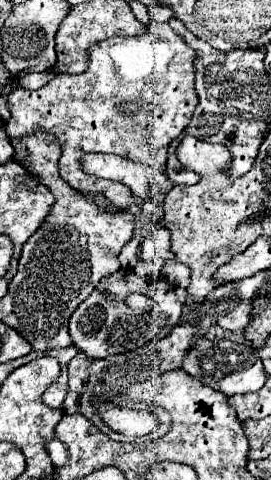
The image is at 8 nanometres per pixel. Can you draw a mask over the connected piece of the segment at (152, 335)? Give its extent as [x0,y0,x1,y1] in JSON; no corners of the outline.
[69,270,183,358]

